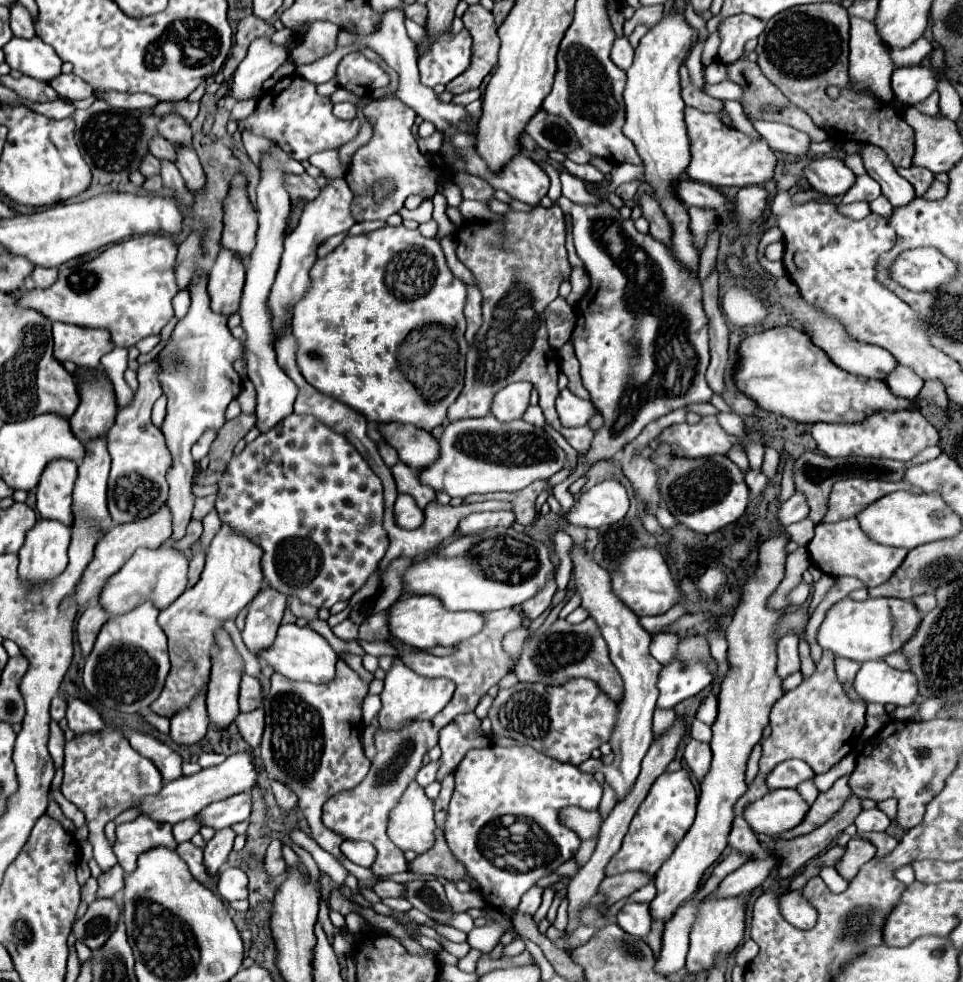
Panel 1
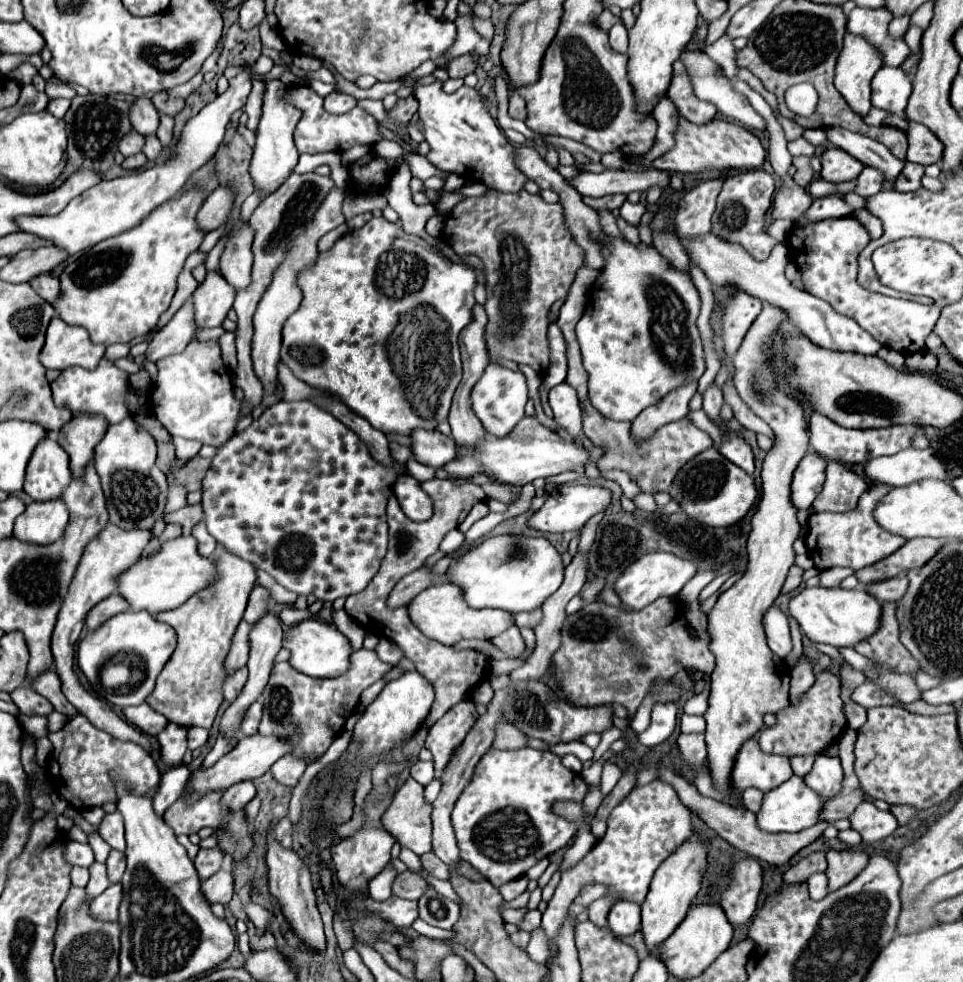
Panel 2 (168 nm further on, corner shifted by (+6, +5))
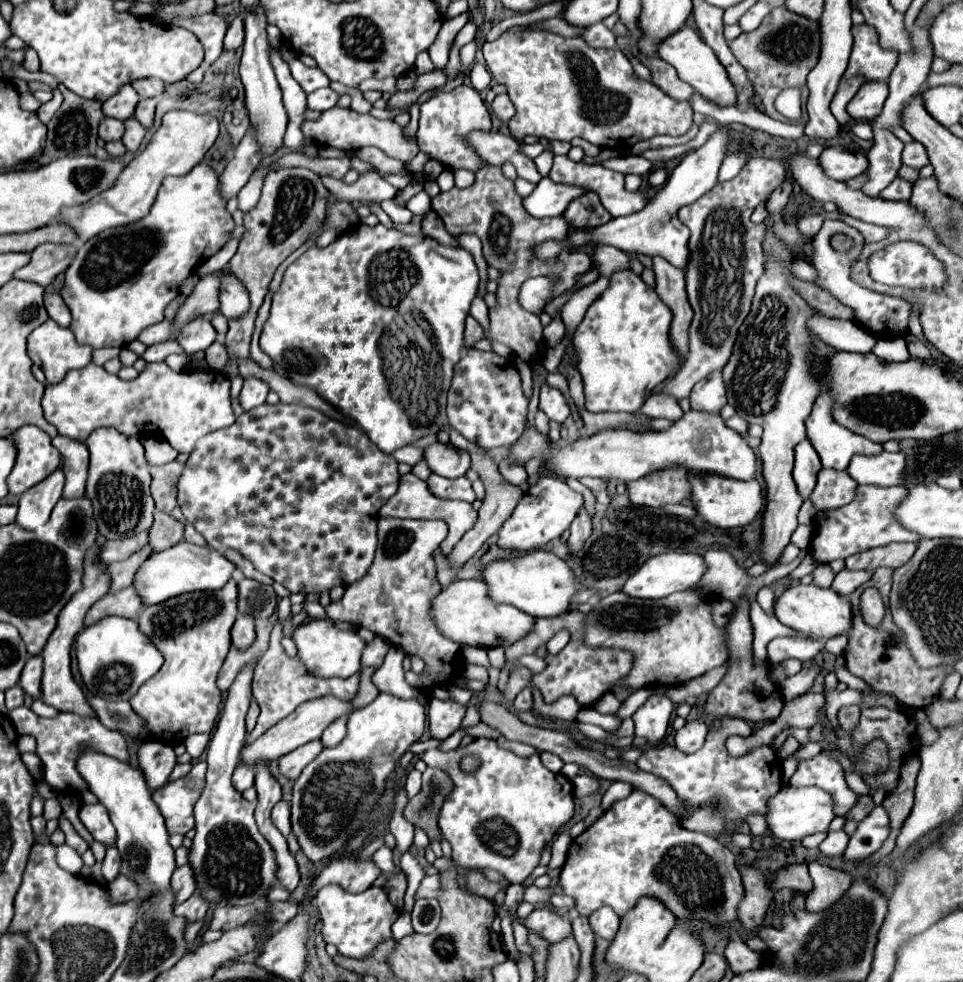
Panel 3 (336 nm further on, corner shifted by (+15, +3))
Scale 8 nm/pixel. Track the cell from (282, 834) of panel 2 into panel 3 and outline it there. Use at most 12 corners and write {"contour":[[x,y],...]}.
{"contour":[[276,803],[272,823],[282,835],[290,833],[290,805]]}

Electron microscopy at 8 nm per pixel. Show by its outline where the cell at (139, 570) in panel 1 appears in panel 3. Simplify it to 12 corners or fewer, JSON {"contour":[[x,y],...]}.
{"contour":[[180,541],[136,571],[136,595],[156,605],[214,591],[236,567],[216,549]]}

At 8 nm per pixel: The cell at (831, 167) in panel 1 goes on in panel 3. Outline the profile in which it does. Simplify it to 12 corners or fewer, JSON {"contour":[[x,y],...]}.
{"contour":[[826,147],[820,155],[824,173],[848,181],[868,169],[864,153]]}

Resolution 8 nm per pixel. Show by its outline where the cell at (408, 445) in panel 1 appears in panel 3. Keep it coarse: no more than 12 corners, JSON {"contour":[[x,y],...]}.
{"contour":[[450,443],[424,451],[430,471],[448,479],[470,469],[470,455]]}

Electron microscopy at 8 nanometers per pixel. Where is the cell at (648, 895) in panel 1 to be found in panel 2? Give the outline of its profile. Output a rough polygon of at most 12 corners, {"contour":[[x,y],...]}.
{"contour":[[601,897],[587,907],[589,921],[607,927],[613,899]]}

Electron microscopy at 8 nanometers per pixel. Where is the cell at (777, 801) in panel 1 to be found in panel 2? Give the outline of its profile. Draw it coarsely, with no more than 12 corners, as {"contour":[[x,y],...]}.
{"contour":[[793,775],[765,793],[757,825],[769,833],[819,823],[825,801]]}

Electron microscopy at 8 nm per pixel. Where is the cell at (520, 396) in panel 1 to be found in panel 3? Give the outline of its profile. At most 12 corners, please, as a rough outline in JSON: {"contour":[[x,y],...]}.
{"contour":[[478,349],[454,367],[448,421],[492,449],[524,431],[510,359]]}

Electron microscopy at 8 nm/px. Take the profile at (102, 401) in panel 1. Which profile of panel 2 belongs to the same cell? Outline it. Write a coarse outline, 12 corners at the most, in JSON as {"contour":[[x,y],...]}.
{"contour":[[73,417],[59,433],[73,479],[105,435],[101,417]]}

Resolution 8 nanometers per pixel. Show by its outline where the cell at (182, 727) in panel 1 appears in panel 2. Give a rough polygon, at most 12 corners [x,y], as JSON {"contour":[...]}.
{"contour":[[169,723],[157,735],[161,761],[181,763],[187,751],[187,729]]}

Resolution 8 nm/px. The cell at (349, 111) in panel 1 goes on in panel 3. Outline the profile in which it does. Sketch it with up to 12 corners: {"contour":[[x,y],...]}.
{"contour":[[318,89],[308,95],[308,109],[328,111],[340,95]]}

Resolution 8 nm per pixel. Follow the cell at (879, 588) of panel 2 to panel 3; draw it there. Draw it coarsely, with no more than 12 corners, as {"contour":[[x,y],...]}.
{"contour":[[840,571],[832,589],[854,593],[870,579],[870,571]]}

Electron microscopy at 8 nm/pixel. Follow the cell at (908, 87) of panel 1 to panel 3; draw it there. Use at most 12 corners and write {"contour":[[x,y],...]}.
{"contour":[[888,81],[864,83],[848,103],[856,121],[880,115]]}

